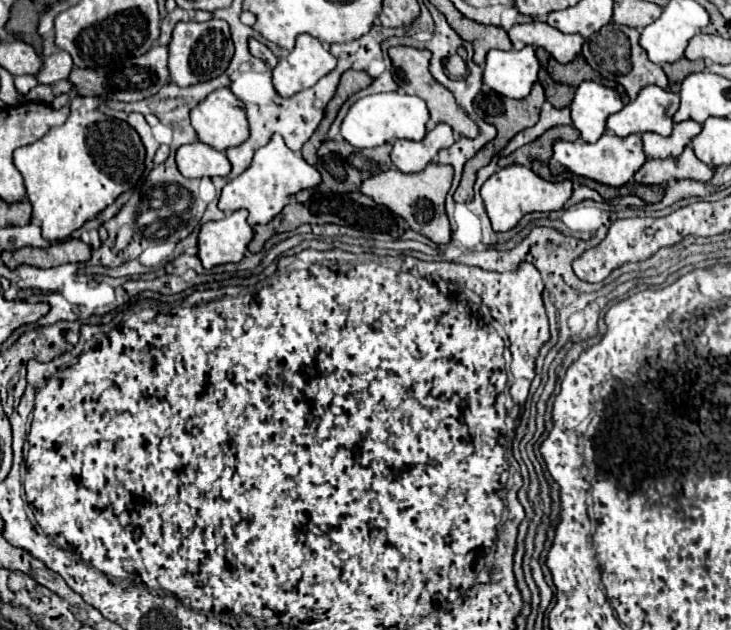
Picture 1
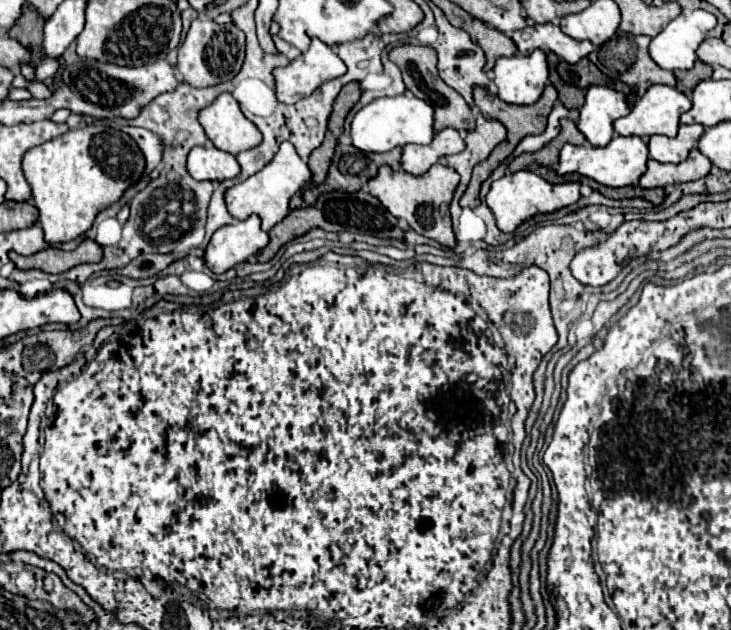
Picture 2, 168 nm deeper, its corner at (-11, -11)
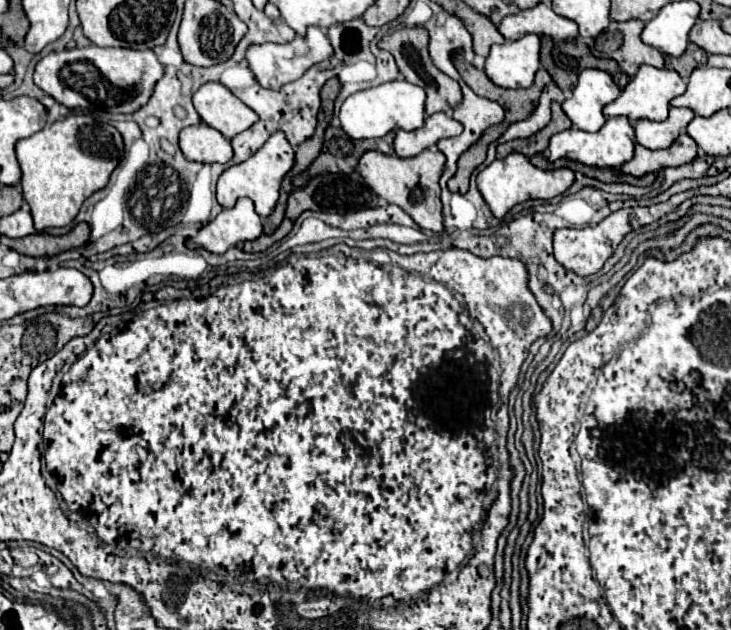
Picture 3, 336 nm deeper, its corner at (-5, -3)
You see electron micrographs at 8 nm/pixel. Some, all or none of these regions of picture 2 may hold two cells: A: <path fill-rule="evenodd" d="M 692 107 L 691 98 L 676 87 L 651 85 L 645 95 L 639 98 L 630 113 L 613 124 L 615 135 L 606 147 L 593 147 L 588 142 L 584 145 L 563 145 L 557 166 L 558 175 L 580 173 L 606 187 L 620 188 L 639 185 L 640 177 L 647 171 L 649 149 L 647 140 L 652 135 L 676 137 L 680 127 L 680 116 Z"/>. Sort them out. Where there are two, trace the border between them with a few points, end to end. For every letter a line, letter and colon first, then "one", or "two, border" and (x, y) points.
A: two, border (615, 134), (640, 136), (645, 141)

